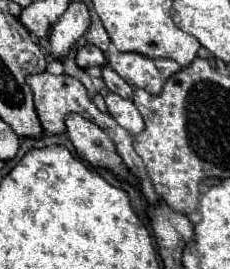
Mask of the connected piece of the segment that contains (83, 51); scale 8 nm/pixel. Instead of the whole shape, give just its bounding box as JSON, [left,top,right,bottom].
[76,44,106,68]

